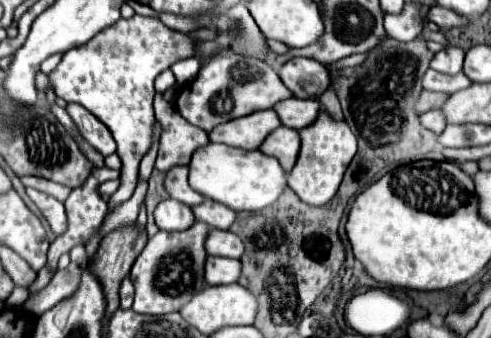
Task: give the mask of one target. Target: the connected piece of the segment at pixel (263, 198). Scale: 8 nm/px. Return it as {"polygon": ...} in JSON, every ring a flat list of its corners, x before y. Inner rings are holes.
{"polygon":[[207,144,191,158,189,184,205,198,221,202,235,212,253,212,277,202,277,198,287,188,287,172,279,166,277,158,267,156,261,150,243,150,227,144]]}

